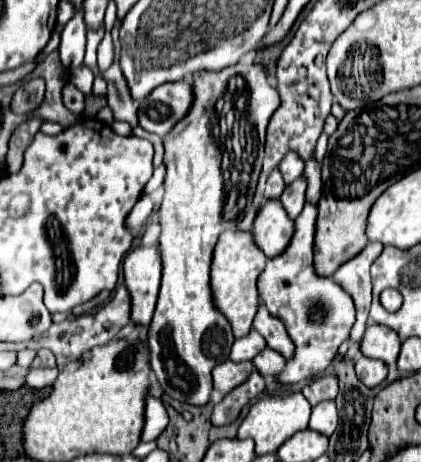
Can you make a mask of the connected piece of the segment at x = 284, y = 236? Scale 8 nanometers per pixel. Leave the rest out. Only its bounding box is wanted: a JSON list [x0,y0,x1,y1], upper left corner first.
[252,200,294,258]

